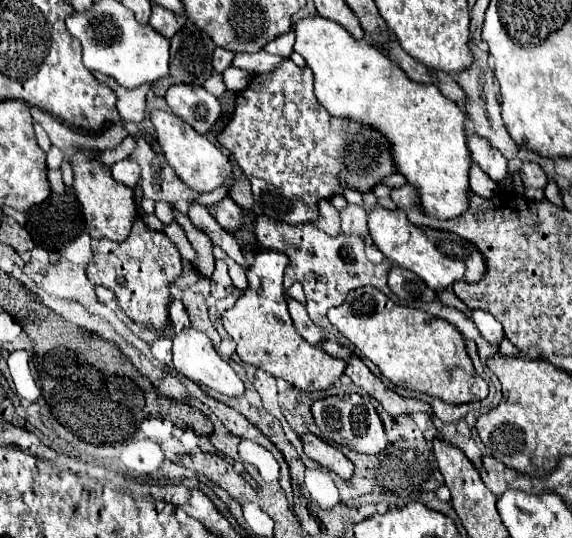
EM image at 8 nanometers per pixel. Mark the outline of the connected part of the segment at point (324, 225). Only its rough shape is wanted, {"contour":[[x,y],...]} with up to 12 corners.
{"contour":[[318,201],[318,227],[328,235],[340,233],[338,209]]}

